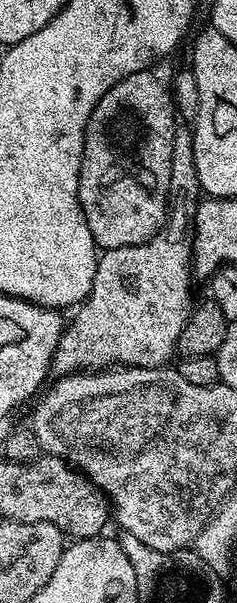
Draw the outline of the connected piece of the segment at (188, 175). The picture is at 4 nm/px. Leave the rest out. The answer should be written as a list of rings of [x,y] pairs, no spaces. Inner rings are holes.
[[[178,124],[175,128],[173,141],[173,157],[169,161],[169,189],[167,190],[167,218],[158,233],[148,243],[138,243],[137,245],[129,245],[121,249],[113,249],[112,251],[104,250],[98,256],[95,265],[95,276],[93,277],[93,285],[91,292],[87,295],[82,303],[78,304],[76,313],[72,319],[66,324],[61,341],[55,350],[55,356],[51,359],[51,371],[56,376],[62,377],[72,373],[81,371],[98,371],[100,369],[114,369],[121,367],[162,367],[170,364],[172,361],[171,354],[176,354],[179,346],[179,338],[181,337],[181,329],[185,329],[185,321],[191,316],[193,310],[193,302],[191,303],[191,279],[193,280],[193,264],[191,261],[191,241],[193,238],[193,224],[195,222],[195,210],[199,207],[201,198],[201,188],[199,186],[199,178],[197,177],[197,169],[195,168],[195,154],[193,153],[194,132],[186,124]]]

